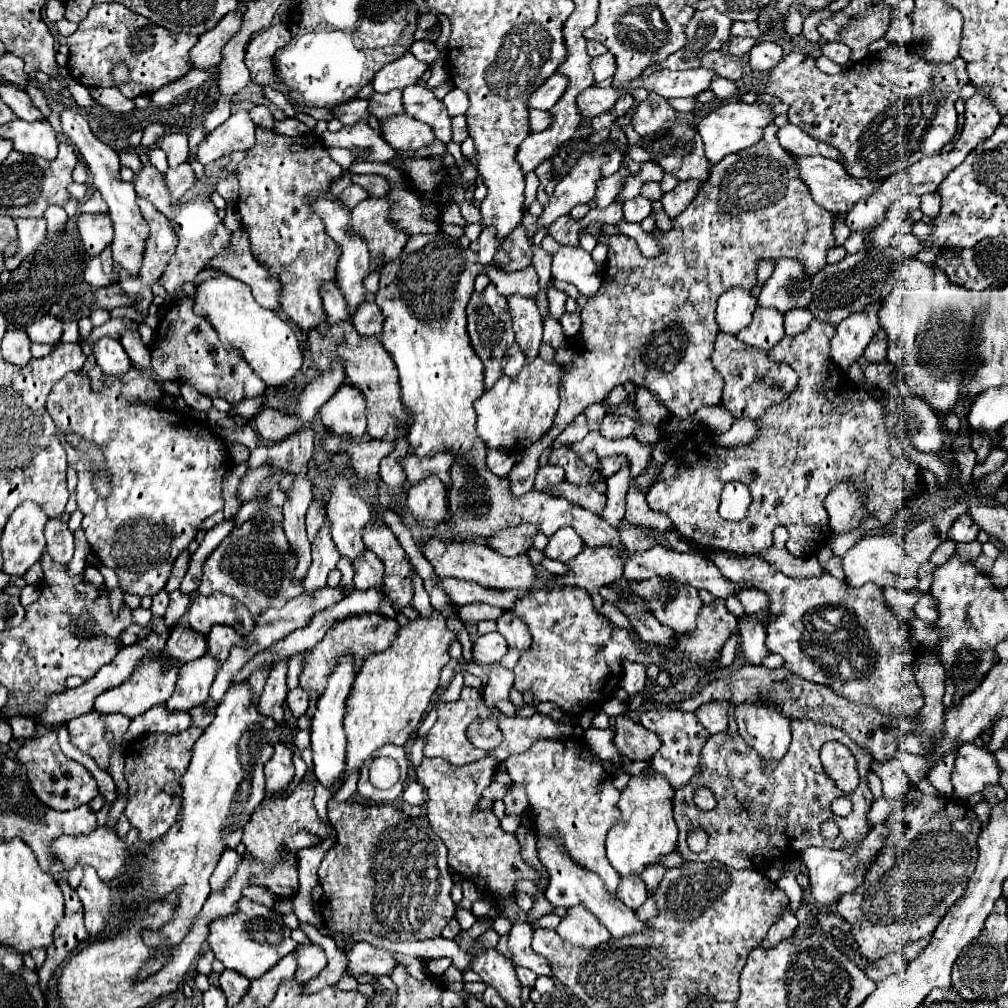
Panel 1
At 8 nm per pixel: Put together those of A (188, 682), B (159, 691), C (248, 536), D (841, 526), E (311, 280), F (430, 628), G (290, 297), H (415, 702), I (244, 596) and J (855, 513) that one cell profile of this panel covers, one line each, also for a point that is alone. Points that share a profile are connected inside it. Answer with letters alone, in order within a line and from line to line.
A
B
C I
D J
E G
F H

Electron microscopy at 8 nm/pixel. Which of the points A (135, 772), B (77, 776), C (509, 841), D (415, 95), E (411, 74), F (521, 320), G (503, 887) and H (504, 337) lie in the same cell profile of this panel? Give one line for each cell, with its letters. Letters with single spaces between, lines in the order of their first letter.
A
B
C G
D
E
F
H

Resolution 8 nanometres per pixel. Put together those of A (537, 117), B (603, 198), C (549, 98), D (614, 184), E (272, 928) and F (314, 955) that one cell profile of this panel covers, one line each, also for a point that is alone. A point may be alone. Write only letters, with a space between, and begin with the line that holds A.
A
B D
C
E
F

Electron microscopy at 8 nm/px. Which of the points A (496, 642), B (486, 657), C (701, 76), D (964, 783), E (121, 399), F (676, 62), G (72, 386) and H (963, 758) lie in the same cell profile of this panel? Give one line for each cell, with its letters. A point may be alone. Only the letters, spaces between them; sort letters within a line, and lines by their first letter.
A B
C
D H
E G
F

